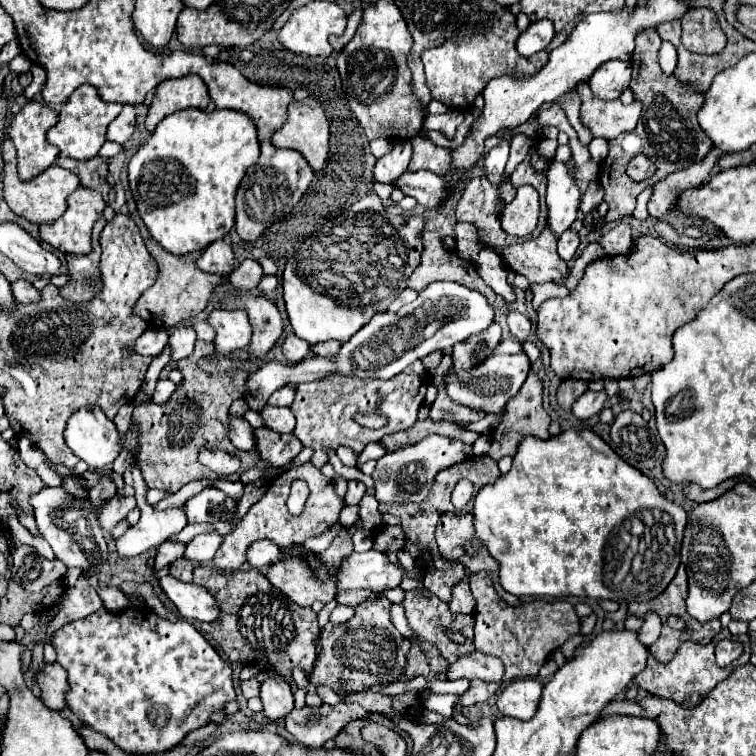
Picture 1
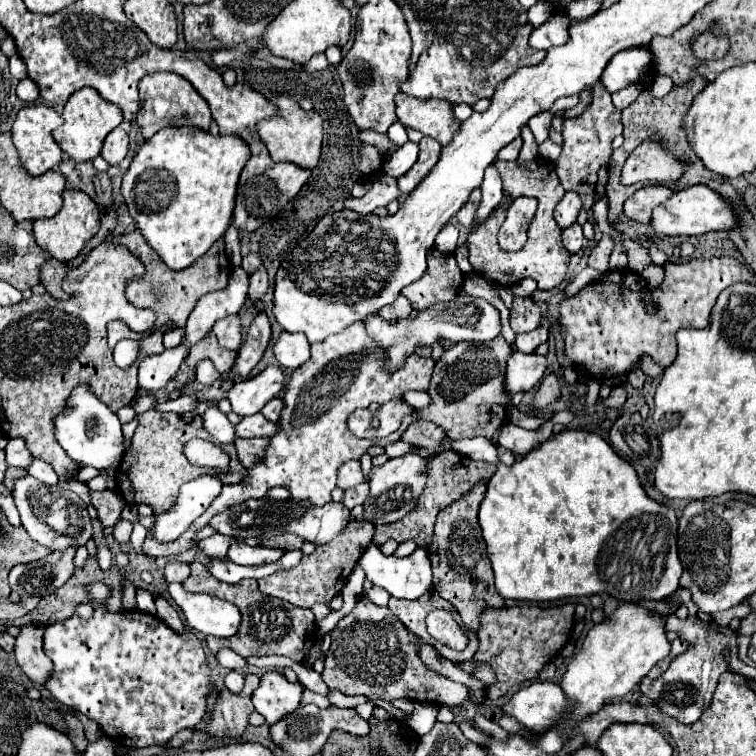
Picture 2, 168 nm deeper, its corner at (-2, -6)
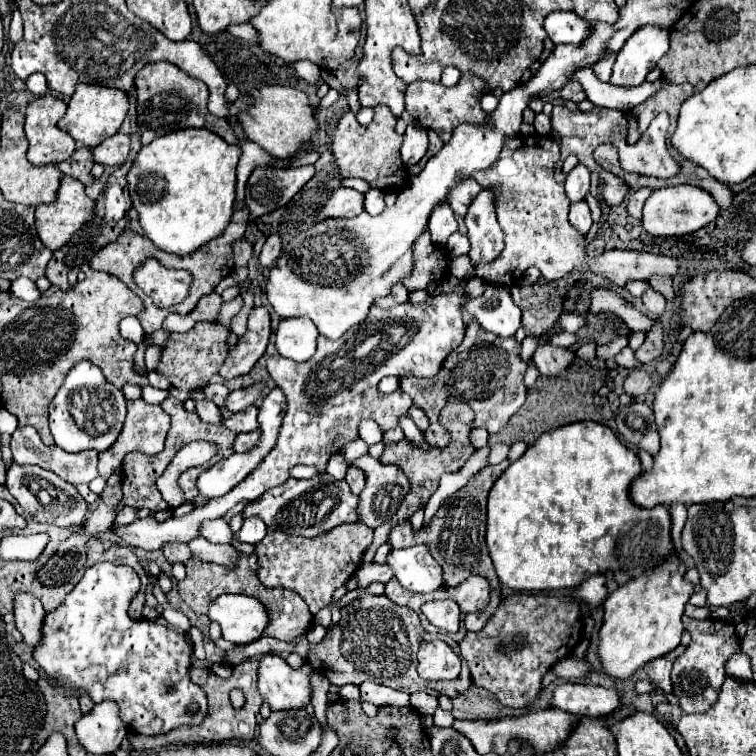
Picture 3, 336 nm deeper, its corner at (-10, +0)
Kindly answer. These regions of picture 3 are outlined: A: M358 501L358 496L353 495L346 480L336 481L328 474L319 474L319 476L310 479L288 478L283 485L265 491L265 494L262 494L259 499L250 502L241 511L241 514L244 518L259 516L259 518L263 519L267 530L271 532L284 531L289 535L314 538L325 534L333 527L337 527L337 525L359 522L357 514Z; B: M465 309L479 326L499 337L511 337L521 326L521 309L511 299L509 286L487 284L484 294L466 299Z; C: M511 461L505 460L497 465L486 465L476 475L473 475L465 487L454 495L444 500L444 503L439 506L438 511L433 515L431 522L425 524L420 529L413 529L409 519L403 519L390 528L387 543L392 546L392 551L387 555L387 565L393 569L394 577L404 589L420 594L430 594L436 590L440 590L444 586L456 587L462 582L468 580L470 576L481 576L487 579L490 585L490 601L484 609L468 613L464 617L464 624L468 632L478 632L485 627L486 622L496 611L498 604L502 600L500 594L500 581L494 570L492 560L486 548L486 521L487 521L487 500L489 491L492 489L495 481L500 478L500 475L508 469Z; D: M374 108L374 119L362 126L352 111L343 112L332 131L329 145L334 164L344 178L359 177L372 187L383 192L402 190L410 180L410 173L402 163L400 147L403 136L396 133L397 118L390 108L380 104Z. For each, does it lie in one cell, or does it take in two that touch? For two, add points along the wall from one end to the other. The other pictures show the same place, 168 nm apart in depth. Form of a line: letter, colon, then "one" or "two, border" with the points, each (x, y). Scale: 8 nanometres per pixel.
A: one
B: one
C: two, border (392, 549), (408, 547), (413, 544), (424, 544), (442, 568), (442, 582), (445, 585)
D: one

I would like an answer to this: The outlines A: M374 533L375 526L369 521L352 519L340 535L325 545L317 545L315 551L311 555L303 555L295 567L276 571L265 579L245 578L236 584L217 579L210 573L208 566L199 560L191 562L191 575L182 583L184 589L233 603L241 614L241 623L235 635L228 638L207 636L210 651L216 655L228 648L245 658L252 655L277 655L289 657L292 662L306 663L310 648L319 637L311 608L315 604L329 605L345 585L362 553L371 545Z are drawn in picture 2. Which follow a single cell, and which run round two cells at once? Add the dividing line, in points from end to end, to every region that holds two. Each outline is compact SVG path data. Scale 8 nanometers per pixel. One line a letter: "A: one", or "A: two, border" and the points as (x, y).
A: two, border (258, 580), (258, 588), (265, 594), (281, 598), (297, 606), (310, 608)

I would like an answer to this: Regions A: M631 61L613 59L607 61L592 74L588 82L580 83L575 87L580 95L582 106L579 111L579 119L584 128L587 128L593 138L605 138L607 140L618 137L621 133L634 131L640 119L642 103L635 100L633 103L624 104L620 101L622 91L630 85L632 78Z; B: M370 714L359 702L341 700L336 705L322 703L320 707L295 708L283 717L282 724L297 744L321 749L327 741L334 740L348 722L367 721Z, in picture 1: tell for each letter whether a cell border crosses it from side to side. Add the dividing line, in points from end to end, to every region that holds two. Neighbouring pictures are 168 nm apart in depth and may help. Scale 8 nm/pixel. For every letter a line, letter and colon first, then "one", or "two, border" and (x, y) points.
A: two, border (587, 82), (589, 89), (595, 96), (606, 100), (619, 98)
B: one

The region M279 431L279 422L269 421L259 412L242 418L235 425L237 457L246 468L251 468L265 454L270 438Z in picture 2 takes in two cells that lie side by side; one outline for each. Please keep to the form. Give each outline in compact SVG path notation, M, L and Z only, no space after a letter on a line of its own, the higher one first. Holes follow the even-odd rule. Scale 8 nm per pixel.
M261 412L244 417L235 425L237 438L272 438L278 431L279 422L267 420Z
M237 438L234 446L237 449L237 457L241 464L246 468L251 468L265 454L266 448L270 443L270 438Z

